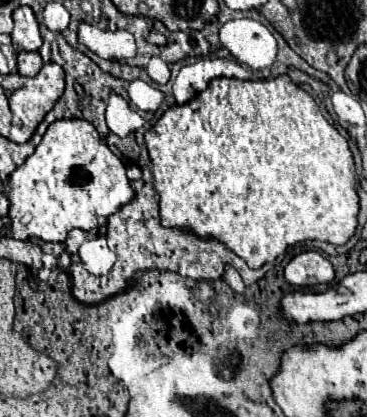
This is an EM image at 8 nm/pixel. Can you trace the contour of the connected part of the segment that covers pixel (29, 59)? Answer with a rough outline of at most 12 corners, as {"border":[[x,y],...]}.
{"border":[[37,51],[17,55],[19,73],[35,77],[43,65]]}

